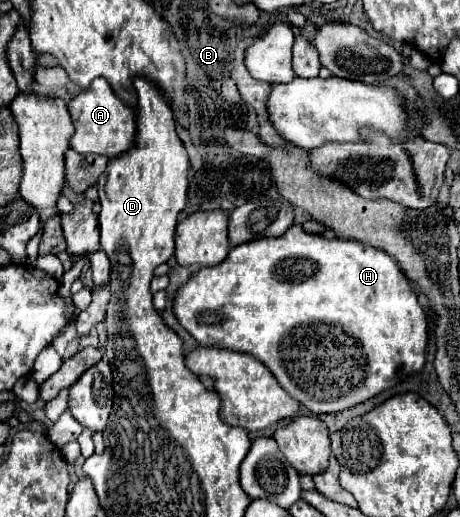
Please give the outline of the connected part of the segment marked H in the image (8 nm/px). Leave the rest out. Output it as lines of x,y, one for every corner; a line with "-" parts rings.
292,226
286,234
278,238
260,238
246,244
240,244
230,250
228,258
220,262
220,266
200,268
176,294
174,300
174,314
180,324
196,338
200,346
208,348
226,348
242,354
250,354
258,358
280,382
280,386
302,406
306,406
312,414
334,414
348,410
356,404
374,398
382,390
394,386
394,382
406,374
412,376
424,368
426,362
426,346
428,346
428,314
418,302
418,294
412,290
408,278
398,268
398,262
382,250
376,250
368,244
344,238
324,238
322,234
308,234
302,226

